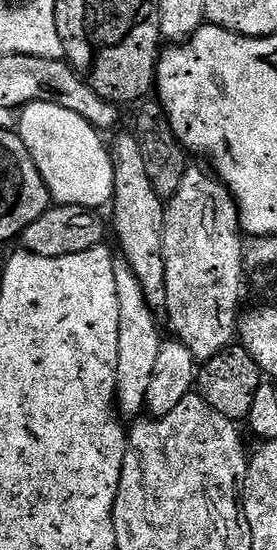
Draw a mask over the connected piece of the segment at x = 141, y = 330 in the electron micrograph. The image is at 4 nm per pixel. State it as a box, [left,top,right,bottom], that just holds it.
[113,256,164,420]

